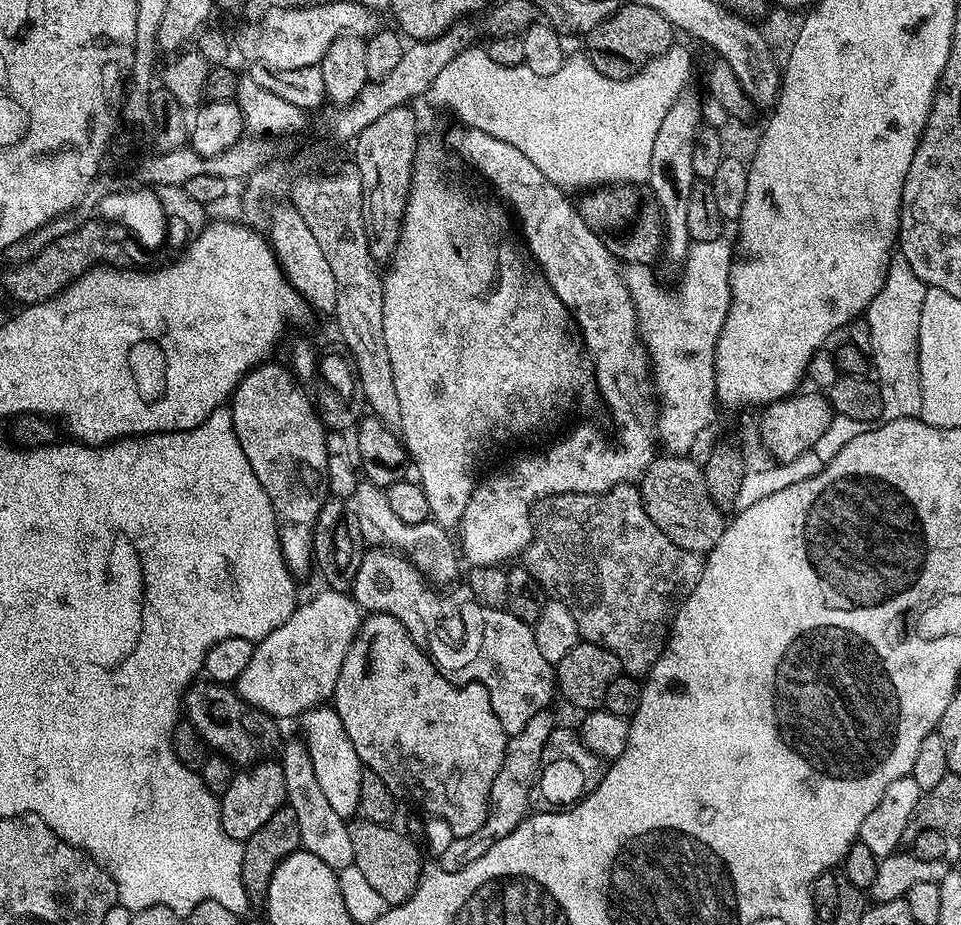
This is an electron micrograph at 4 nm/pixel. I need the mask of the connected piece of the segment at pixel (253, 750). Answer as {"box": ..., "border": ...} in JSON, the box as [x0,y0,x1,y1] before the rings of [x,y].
{"box":[182,682,278,766],"border":[[[211,682],[200,683],[193,683],[192,687],[184,693],[182,712],[186,720],[193,724],[194,729],[197,730],[213,753],[225,756],[236,766],[251,766],[257,763],[265,754],[271,753],[268,751],[276,744],[276,727],[278,727],[277,721],[273,717],[247,704],[237,694],[235,687],[227,684],[213,684]]]}

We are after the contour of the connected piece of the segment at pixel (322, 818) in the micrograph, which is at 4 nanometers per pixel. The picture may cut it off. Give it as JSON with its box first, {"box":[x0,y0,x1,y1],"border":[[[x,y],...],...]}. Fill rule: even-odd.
{"box":[278,739,354,870],"border":[[[299,739],[290,741],[285,746],[284,753],[278,756],[278,763],[282,766],[282,778],[286,778],[287,807],[292,808],[298,818],[298,834],[303,851],[314,854],[314,858],[322,858],[322,862],[326,862],[326,866],[337,870],[353,867],[354,846],[350,846],[350,834],[345,817],[334,814],[329,800],[322,794],[322,790],[318,786],[318,778],[314,775],[314,768],[310,766],[310,754],[306,750],[306,746]]]}

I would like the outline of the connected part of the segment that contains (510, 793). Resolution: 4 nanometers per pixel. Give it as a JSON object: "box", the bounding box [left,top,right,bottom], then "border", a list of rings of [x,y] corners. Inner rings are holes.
{"box":[438,710,554,872],"border":[[[545,710],[534,714],[534,718],[530,718],[530,722],[522,726],[522,730],[518,730],[518,734],[508,737],[506,754],[502,758],[502,770],[498,770],[497,776],[494,777],[494,786],[490,786],[486,822],[472,836],[452,839],[450,847],[438,858],[444,872],[462,870],[462,866],[470,866],[474,858],[482,858],[482,854],[486,854],[486,850],[495,840],[510,834],[523,822],[524,817],[529,815],[532,788],[536,785],[540,773],[542,750],[554,727],[550,713],[551,711]]]}

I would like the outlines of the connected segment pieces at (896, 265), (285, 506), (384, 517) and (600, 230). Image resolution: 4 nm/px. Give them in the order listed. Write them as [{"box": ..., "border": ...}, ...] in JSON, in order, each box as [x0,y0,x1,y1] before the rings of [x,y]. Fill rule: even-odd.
[{"box":[866,254,926,420],"border":[[[899,254],[893,255],[888,277],[882,290],[870,302],[866,313],[873,361],[880,360],[878,383],[882,394],[884,420],[911,420],[922,410],[922,386],[919,380],[919,318],[922,314],[926,285],[910,270],[910,262]]]},{"box":[230,362,329,578],"border":[[[265,362],[251,368],[240,380],[240,385],[232,393],[230,407],[234,434],[242,446],[242,454],[250,462],[254,474],[258,474],[258,482],[262,482],[262,490],[270,498],[272,519],[278,534],[278,542],[282,550],[282,558],[293,576],[303,578],[308,568],[313,567],[312,531],[316,525],[318,514],[324,501],[329,499],[328,483],[326,482],[326,446],[324,437],[326,429],[316,415],[313,401],[308,400],[306,393],[300,389],[301,381],[291,371],[279,368],[273,362]]]},{"box":[351,482,461,586],"border":[[[361,482],[356,487],[351,501],[354,514],[358,518],[358,526],[362,530],[365,541],[372,546],[394,546],[395,551],[408,557],[408,561],[418,569],[433,585],[448,586],[460,572],[461,557],[457,545],[450,537],[449,529],[443,528],[435,520],[426,522],[402,522],[394,510],[390,510],[390,502],[384,489],[367,482]],[[449,583],[449,584],[448,584]],[[444,584],[444,585],[440,585]]]},{"box":[578,184,664,264],"border":[[[638,184],[596,186],[585,191],[578,200],[580,217],[598,234],[598,238],[617,261],[628,264],[653,263],[656,255],[664,251],[664,219],[658,202],[647,187]]]}]

